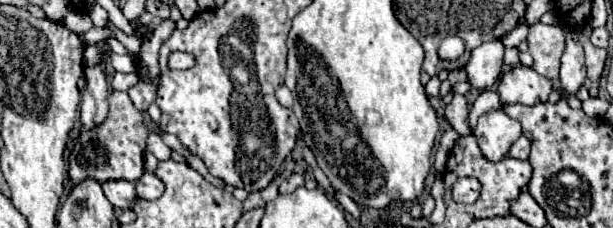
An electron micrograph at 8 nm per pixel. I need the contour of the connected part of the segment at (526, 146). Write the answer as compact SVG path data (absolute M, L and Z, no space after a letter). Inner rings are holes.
M521 135L513 145L511 145L511 151L509 151L509 157L513 159L527 159L529 157L529 149L531 149L531 141Z

